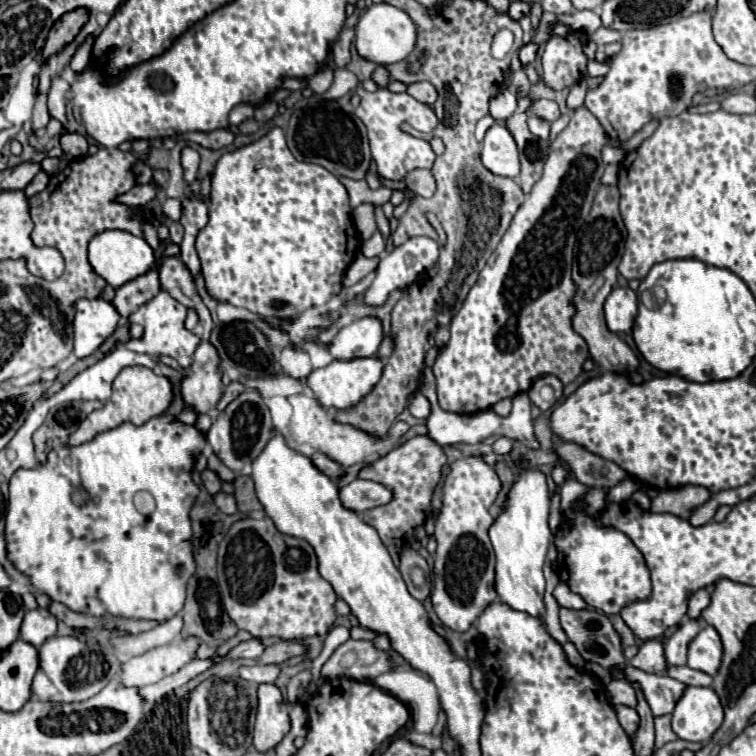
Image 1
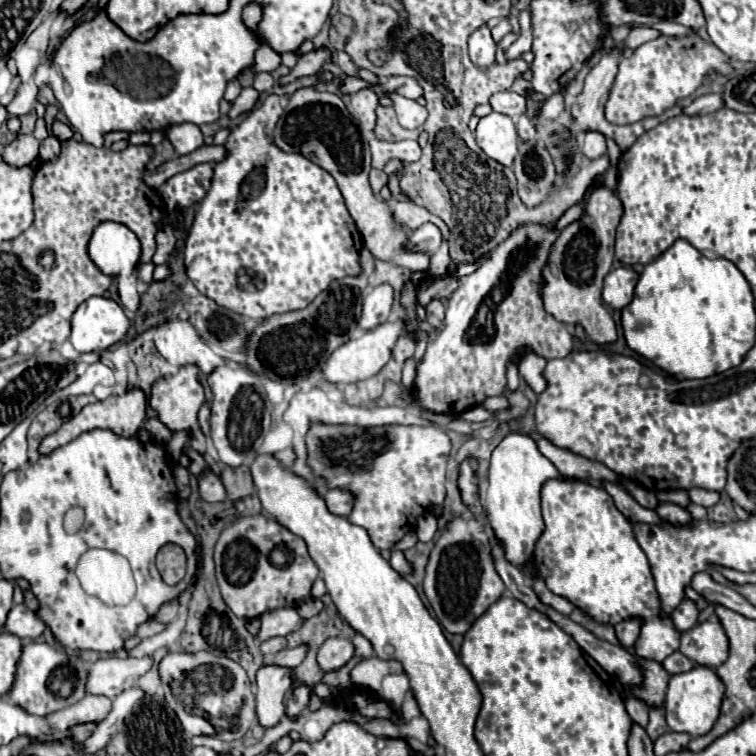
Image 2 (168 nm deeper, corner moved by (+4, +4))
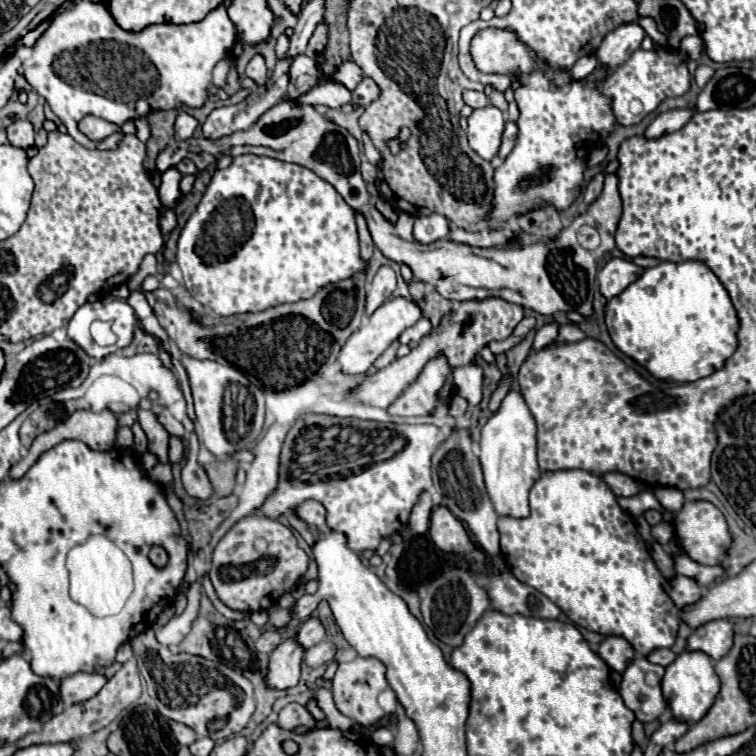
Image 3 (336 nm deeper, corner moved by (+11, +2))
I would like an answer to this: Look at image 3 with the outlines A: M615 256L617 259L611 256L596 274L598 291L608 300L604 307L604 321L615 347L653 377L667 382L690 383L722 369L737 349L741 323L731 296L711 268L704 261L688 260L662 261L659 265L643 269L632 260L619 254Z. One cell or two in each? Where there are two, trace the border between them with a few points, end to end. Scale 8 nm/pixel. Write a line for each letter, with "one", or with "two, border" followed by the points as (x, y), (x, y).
A: two, border (644, 269), (634, 281), (608, 300)

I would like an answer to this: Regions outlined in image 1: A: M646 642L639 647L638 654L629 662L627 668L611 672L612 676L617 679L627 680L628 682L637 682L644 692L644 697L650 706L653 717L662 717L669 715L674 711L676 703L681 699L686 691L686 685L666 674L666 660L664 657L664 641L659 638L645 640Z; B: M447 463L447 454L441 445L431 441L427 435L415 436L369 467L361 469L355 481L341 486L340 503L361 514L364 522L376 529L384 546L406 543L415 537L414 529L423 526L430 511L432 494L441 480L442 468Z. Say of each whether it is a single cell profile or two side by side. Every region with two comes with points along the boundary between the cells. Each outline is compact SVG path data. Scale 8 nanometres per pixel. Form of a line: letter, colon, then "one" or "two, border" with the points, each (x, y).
A: two, border (629, 665), (649, 673), (665, 673)
B: two, border (359, 478), (381, 482), (392, 492), (392, 498), (387, 503), (366, 509), (360, 513)

